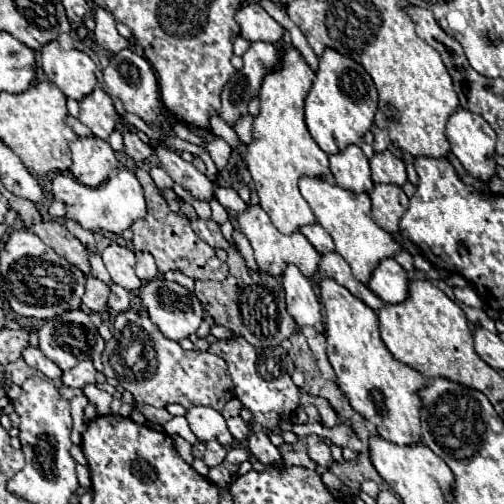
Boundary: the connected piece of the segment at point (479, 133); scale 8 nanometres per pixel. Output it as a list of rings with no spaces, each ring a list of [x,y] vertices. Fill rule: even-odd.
[[[459,108],[447,122],[447,140],[451,142],[453,154],[471,176],[479,178],[481,182],[491,182],[497,176],[497,134],[479,114]]]

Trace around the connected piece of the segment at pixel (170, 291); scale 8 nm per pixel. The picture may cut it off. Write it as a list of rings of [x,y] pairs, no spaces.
[[[161,276],[155,278],[153,282],[143,284],[143,288],[141,288],[141,300],[143,300],[145,310],[149,312],[149,318],[171,340],[183,340],[183,338],[191,336],[199,328],[199,324],[203,322],[203,306],[197,300],[197,296],[189,294],[177,282],[169,282],[169,280],[161,278]]]

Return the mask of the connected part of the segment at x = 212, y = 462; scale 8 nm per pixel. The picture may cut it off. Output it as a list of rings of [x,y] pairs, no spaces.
[[[207,442],[207,450],[205,450],[203,460],[205,460],[205,464],[209,468],[219,466],[225,460],[225,456],[227,456],[227,448],[225,446],[221,446],[219,442]]]

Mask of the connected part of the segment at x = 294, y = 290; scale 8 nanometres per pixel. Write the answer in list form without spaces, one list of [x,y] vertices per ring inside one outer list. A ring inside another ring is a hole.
[[[287,266],[283,274],[283,290],[287,300],[287,312],[295,320],[297,328],[311,326],[317,330],[317,334],[323,334],[323,316],[321,316],[321,304],[311,288],[311,280],[305,278],[297,266]]]

